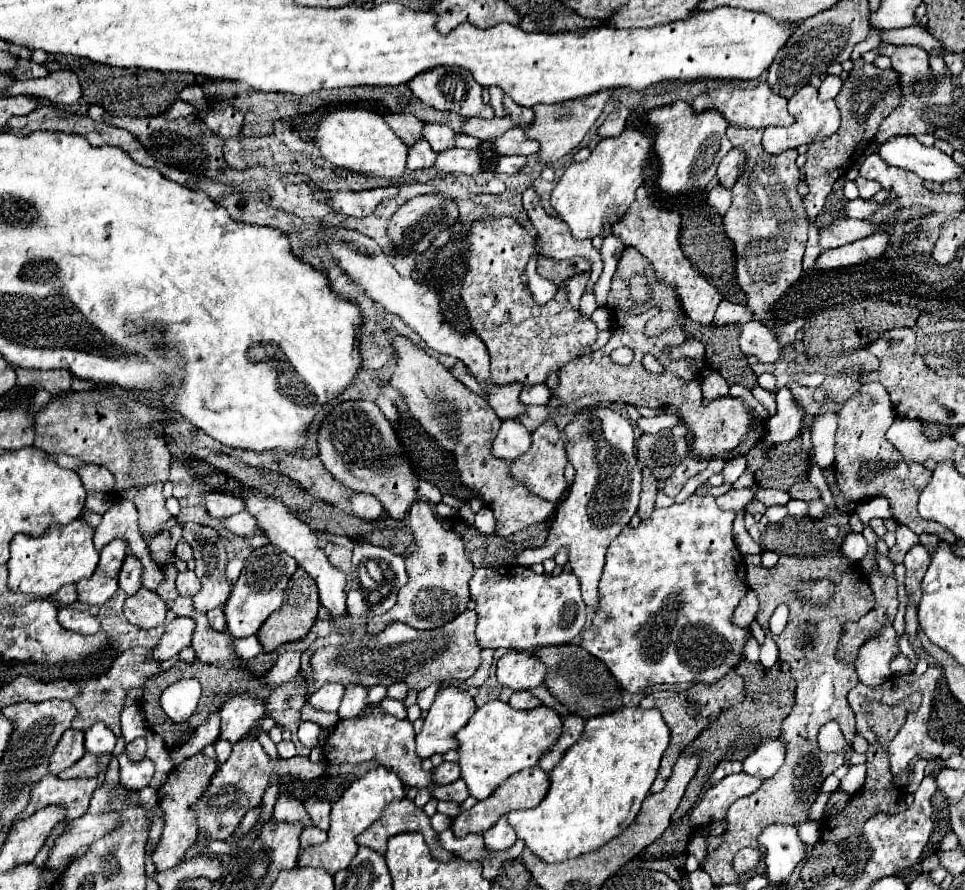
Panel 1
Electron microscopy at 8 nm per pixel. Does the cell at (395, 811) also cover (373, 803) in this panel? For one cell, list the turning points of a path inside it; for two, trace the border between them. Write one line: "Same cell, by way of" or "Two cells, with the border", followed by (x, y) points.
Two cells, with the border (359, 847), (357, 837), (362, 835), (382, 816), (386, 806), (392, 800), (404, 799), (406, 797)

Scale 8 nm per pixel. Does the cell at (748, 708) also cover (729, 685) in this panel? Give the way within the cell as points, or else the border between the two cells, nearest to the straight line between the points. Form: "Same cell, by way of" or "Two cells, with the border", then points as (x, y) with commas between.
Two cells, with the border (683, 753), (712, 723), (712, 720), (719, 716), (722, 710), (744, 699), (745, 687), (743, 687), (743, 676), (740, 676), (735, 668)

